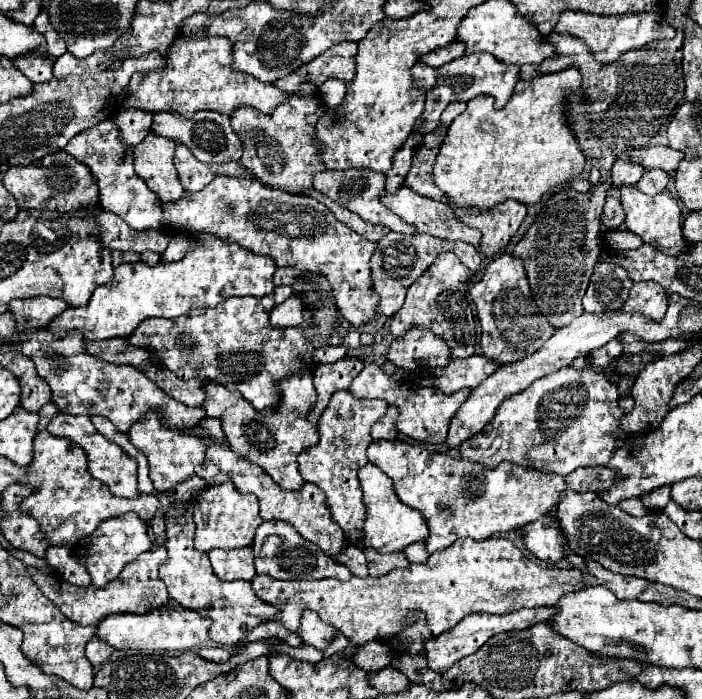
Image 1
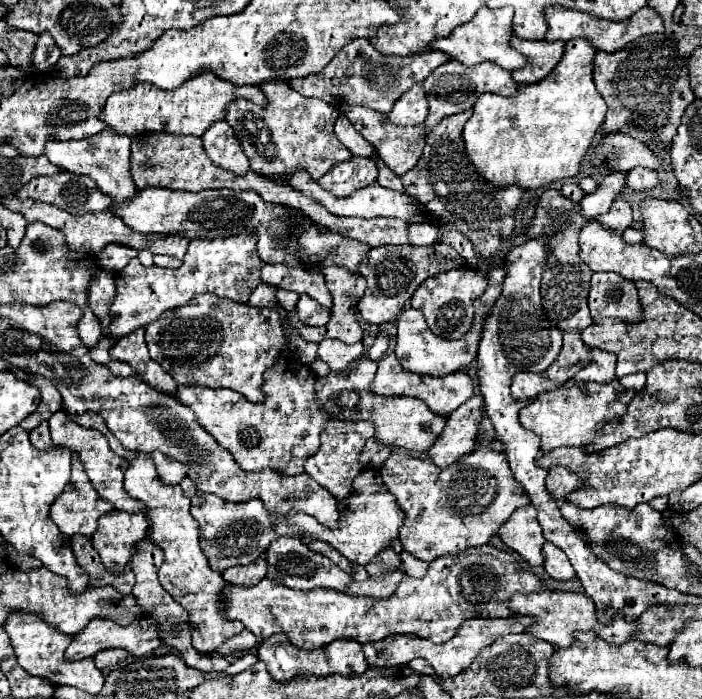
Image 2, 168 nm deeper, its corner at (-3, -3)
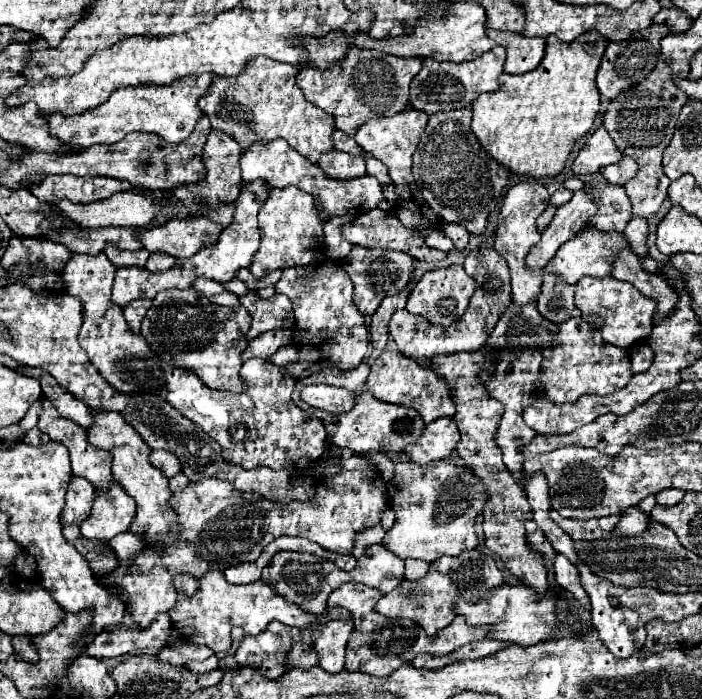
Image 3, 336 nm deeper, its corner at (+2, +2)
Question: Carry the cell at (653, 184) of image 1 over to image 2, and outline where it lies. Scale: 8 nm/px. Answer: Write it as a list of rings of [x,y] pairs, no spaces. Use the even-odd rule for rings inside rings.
[[[634,168],[626,172],[626,186],[632,190],[652,190],[658,186],[658,174],[648,168]]]

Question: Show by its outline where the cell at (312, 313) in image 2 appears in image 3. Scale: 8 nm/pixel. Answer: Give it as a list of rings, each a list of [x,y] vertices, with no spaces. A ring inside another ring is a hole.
[[[322,253],[313,259],[313,263],[305,267],[289,267],[283,271],[281,281],[275,287],[277,293],[283,293],[291,299],[295,311],[295,323],[299,329],[305,331],[305,339],[299,345],[303,357],[299,359],[299,363],[283,367],[285,373],[303,379],[327,367],[339,367],[339,369],[357,367],[357,363],[365,359],[369,347],[369,331],[365,327],[365,317],[357,311],[357,307],[351,301],[353,297],[351,279],[345,275],[345,271],[334,259]],[[321,345],[335,345],[337,351],[321,351]]]

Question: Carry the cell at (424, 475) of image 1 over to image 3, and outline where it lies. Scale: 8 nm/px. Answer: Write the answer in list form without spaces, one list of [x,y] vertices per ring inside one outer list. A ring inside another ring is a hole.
[[[397,461],[395,475],[387,483],[387,493],[391,501],[391,509],[395,511],[395,525],[383,537],[383,545],[399,555],[401,559],[421,559],[431,563],[441,555],[459,555],[463,549],[475,549],[479,545],[475,523],[485,509],[487,491],[481,485],[481,479],[473,475],[473,471],[465,465],[453,465],[451,461],[437,461],[429,465],[417,465],[413,461]]]

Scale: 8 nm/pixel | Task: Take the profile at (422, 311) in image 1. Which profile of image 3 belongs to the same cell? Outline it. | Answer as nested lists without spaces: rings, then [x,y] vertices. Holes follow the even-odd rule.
[[[449,265],[443,269],[433,269],[433,271],[427,271],[419,279],[419,283],[413,287],[409,301],[407,301],[407,311],[413,315],[423,315],[431,325],[449,327],[461,319],[461,315],[465,313],[465,309],[467,309],[467,305],[475,293],[475,289],[477,289],[477,285],[465,273],[463,265]]]

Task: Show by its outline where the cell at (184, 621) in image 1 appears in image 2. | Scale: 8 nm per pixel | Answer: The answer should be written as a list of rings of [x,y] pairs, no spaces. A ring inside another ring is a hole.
[[[94,618],[94,620],[90,620],[90,624],[82,632],[72,636],[70,646],[66,648],[66,660],[92,658],[96,652],[106,650],[106,648],[126,648],[134,656],[148,656],[160,646],[162,646],[160,628],[154,624],[152,618],[140,618],[140,620],[132,622],[130,626],[118,626],[110,618]]]

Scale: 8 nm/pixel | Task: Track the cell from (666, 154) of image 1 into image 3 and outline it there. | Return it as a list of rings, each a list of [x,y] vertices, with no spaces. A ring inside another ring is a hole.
[[[599,127],[575,157],[573,173],[579,177],[585,177],[601,171],[605,165],[619,163],[623,157],[625,155],[619,151],[613,137],[605,131],[605,127]]]

